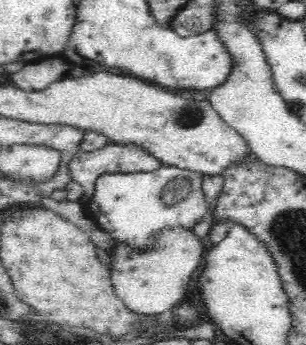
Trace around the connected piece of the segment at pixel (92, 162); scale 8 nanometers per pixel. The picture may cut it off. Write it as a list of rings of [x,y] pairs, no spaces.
[[[108,143],[95,151],[79,151],[72,159],[72,179],[84,187],[85,200],[95,191],[95,181],[103,173],[153,171],[164,165],[136,143]]]

